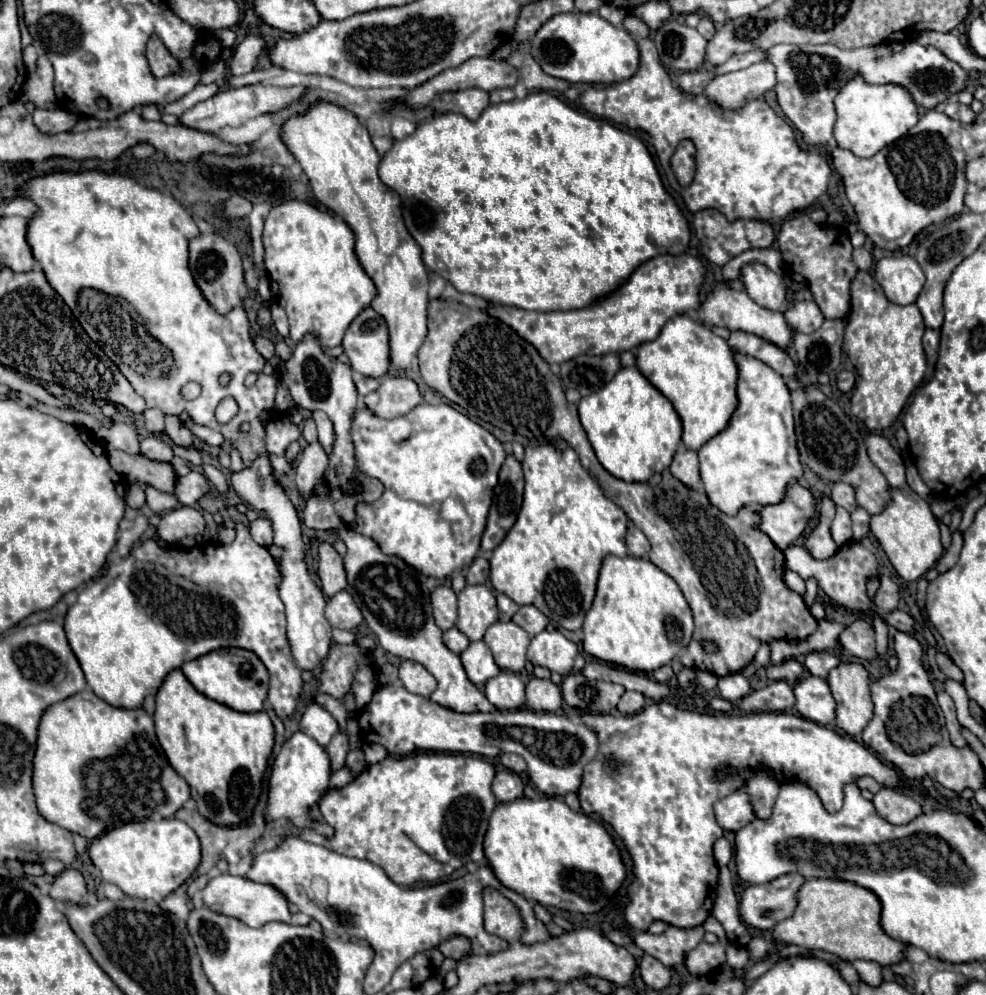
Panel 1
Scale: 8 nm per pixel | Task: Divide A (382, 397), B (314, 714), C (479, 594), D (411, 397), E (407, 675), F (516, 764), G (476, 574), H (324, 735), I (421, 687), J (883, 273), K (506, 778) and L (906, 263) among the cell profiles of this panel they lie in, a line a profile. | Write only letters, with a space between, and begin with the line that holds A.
A D
B H
C
E I
F
G
J L
K

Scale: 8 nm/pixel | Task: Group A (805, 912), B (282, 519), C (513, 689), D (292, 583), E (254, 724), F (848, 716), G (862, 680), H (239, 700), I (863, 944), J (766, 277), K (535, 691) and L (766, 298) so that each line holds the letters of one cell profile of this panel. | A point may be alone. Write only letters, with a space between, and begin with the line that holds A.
A I
B D
C
E
F G
H
J L
K

